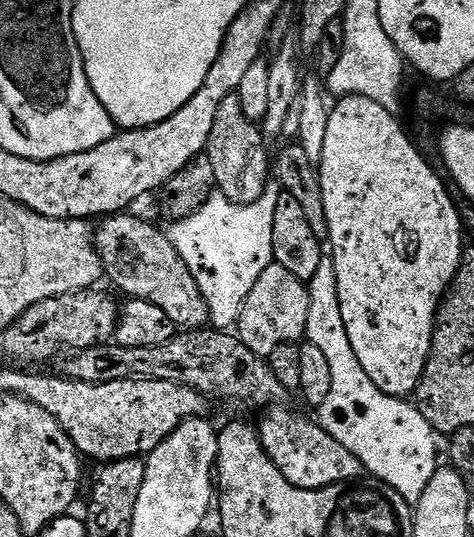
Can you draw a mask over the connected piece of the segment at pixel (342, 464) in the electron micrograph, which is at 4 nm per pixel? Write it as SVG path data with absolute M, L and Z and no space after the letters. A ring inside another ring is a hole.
M272 408L261 422L258 422L258 433L262 448L274 460L278 472L303 490L321 490L327 486L352 484L365 477L366 471L363 464L354 456L354 452L342 448L330 432L323 430L319 421L303 418L292 410Z

